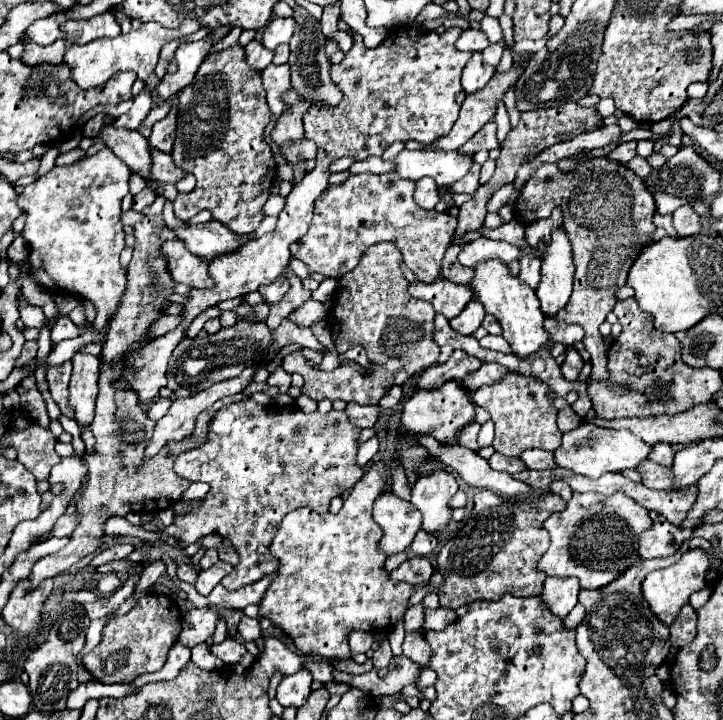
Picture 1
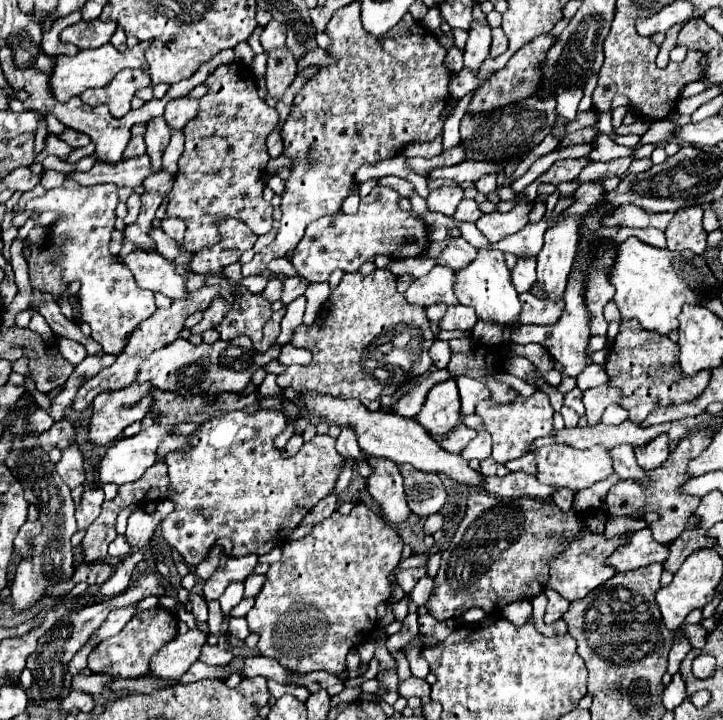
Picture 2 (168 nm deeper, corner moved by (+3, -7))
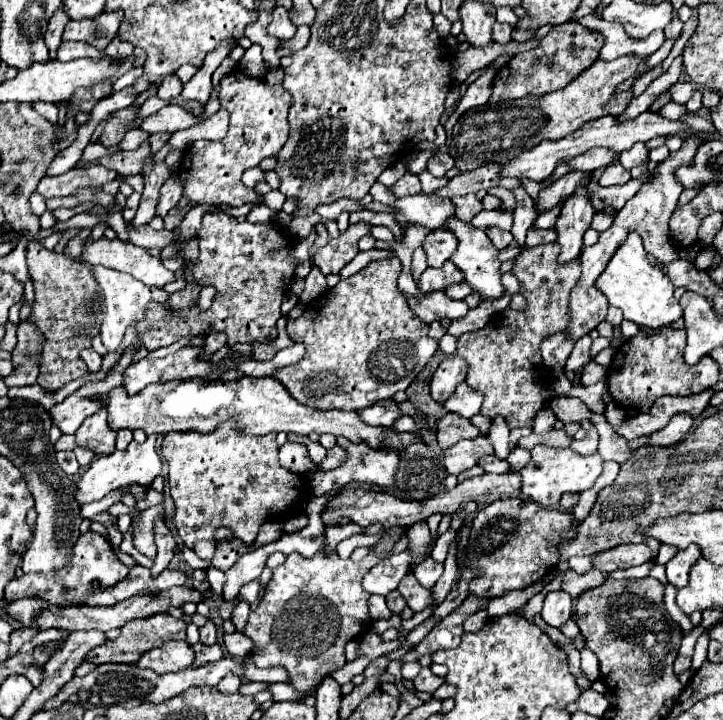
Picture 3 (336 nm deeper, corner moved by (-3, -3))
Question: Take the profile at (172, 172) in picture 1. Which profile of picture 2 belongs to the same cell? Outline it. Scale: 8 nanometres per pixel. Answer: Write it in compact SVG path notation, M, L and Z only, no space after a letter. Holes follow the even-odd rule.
M141 155L139 159L127 159L117 165L97 161L91 171L87 171L87 173L75 171L75 173L71 173L71 177L83 185L115 183L117 187L141 187L143 181L153 173L155 171L151 167L149 155Z

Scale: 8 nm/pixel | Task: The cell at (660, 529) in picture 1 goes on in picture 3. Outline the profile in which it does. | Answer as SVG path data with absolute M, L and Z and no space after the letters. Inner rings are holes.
M625 543L619 547L613 547L609 551L599 553L593 559L593 567L605 573L611 573L615 569L627 569L627 567L635 567L635 565L643 565L649 561L649 557L653 557L651 549L645 543Z

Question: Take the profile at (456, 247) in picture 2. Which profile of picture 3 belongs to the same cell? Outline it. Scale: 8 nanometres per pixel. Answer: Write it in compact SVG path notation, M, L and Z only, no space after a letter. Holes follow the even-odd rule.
M435 229L423 239L421 247L427 255L427 265L429 267L441 267L455 251L457 239L445 229Z

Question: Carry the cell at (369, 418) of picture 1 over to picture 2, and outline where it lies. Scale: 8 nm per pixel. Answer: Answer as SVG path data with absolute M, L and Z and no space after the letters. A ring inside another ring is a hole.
M343 429L341 435L337 437L337 451L343 455L343 457L359 457L361 449L359 449L359 443L357 443L357 435L353 435L353 429Z

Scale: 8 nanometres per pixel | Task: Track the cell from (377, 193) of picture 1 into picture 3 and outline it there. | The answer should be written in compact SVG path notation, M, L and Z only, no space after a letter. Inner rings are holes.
M367 223L351 225L337 239L331 239L323 249L319 249L317 255L315 255L315 259L313 259L313 263L323 271L323 275L339 273L359 253L357 241L363 235L367 235L369 229L371 229L371 225L367 225Z

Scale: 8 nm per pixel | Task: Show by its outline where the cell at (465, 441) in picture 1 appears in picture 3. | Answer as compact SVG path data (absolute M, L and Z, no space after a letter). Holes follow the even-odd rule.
M445 413L437 423L437 441L441 449L447 449L463 439L475 439L479 435L479 429L469 423L469 419L463 419L455 413Z

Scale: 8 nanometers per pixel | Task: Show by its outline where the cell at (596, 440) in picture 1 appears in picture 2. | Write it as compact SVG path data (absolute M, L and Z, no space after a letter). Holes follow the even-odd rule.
M549 445L549 447L541 447L535 451L537 457L537 479L545 485L553 485L557 489L561 487L569 487L573 491L579 489L587 489L591 487L595 481L607 479L609 475L613 475L613 457L609 455L607 447L595 445L591 449L575 449L569 445Z

